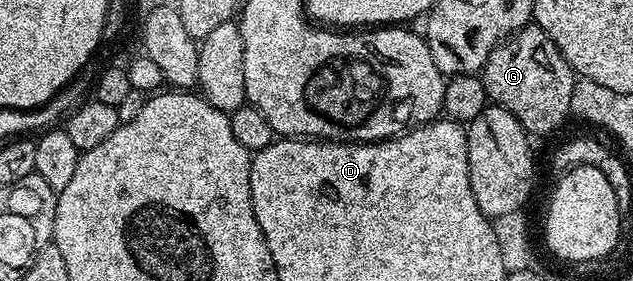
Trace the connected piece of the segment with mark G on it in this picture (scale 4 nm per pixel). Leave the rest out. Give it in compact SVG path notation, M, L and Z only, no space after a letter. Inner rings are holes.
M526 25L516 34L513 42L498 45L489 55L480 75L487 99L512 113L529 135L548 134L571 115L576 74L552 38L538 25Z

